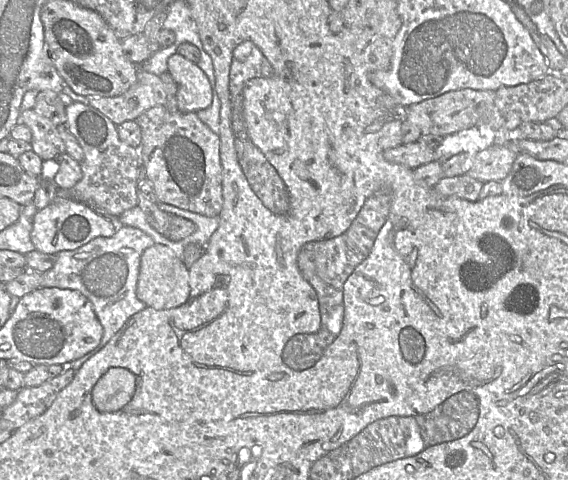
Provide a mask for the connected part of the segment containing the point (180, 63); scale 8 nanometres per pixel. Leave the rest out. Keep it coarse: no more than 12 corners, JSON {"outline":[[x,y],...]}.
{"outline":[[175,53],[167,66],[180,112],[211,105],[210,82],[197,64]]}

